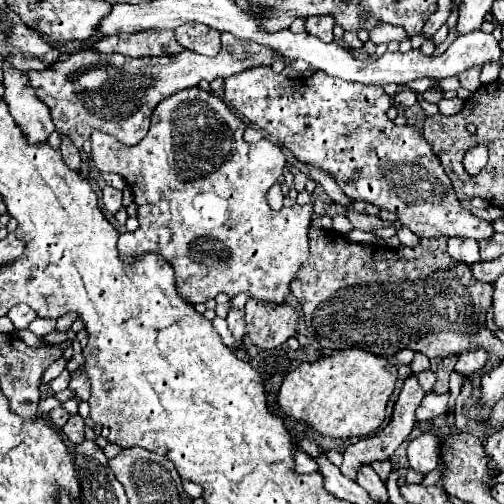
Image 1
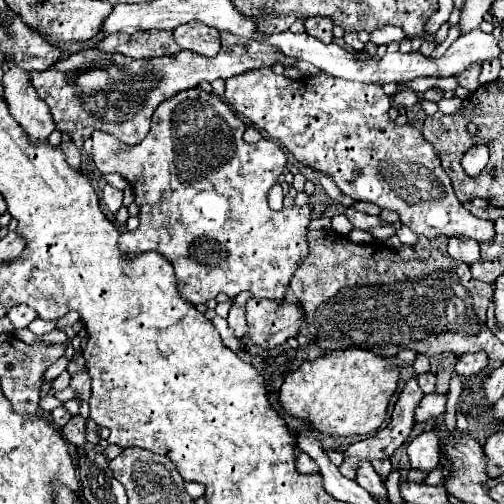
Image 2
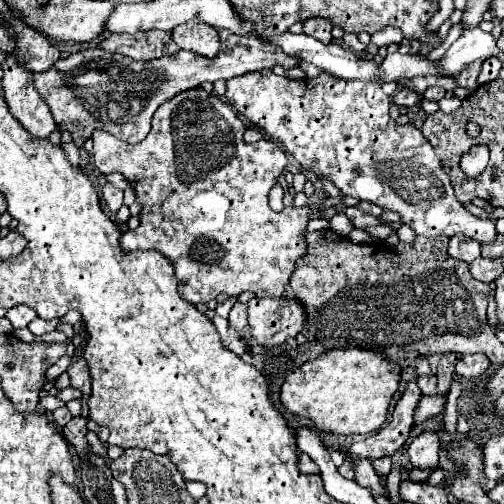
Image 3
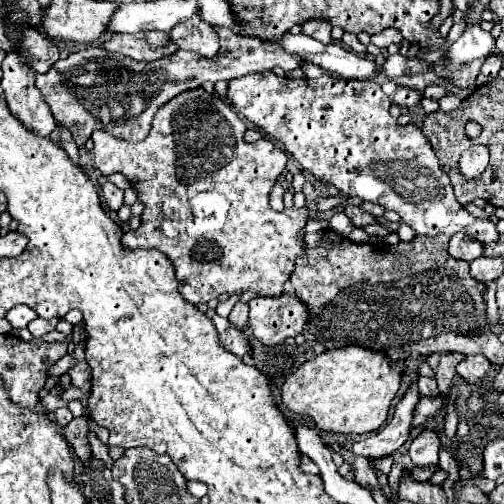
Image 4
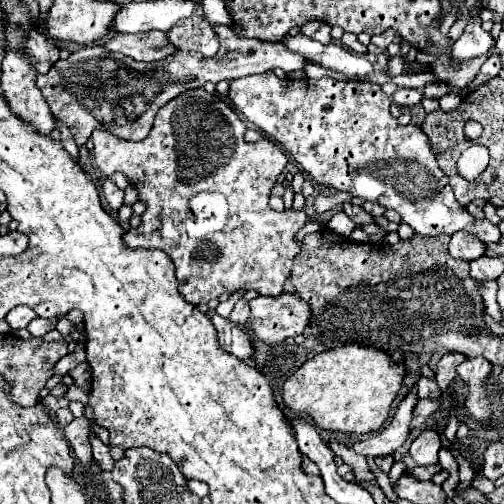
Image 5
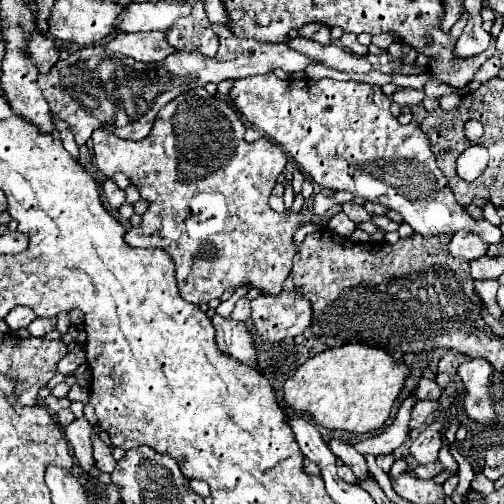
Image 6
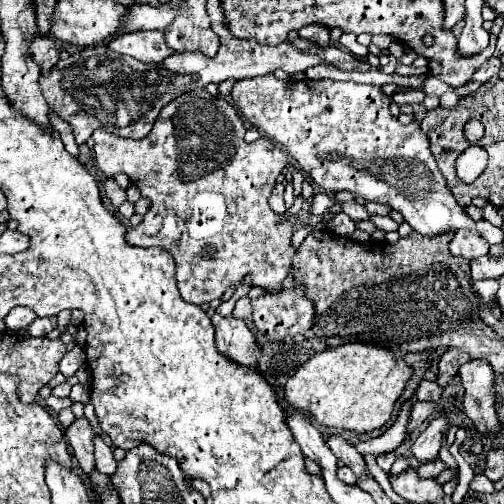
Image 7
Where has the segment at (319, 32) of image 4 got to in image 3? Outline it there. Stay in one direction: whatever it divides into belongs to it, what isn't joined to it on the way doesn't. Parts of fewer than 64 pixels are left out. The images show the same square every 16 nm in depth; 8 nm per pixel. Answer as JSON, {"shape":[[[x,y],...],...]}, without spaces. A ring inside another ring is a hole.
{"shape":[[[308,18],[304,22],[304,32],[308,36],[316,36],[316,40],[324,40],[324,44],[328,44],[328,42],[332,42],[332,20]]]}

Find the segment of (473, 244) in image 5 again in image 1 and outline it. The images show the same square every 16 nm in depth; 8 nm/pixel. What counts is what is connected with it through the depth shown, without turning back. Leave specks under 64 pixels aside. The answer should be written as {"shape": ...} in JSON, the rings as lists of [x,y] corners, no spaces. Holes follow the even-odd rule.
{"shape":[[[450,238],[450,240],[448,240],[448,254],[452,256],[452,260],[464,262],[464,264],[468,264],[468,266],[480,262],[480,252],[478,252],[476,240]]]}

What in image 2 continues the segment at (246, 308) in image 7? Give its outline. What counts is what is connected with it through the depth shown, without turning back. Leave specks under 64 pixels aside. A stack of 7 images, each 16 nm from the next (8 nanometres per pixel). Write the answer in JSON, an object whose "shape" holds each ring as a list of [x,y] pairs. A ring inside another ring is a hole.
{"shape":[[[232,306],[230,308],[230,314],[228,314],[228,326],[236,332],[236,336],[244,338],[246,336],[246,320],[244,320],[246,312],[244,312],[244,306]]]}

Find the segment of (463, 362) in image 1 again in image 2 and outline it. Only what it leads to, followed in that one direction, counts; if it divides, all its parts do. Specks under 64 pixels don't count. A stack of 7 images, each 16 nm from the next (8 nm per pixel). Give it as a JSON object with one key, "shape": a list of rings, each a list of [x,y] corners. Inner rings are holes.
{"shape":[[[470,352],[470,354],[462,354],[458,358],[456,372],[464,378],[472,378],[472,376],[480,374],[486,366],[488,366],[488,356],[484,352]]]}

